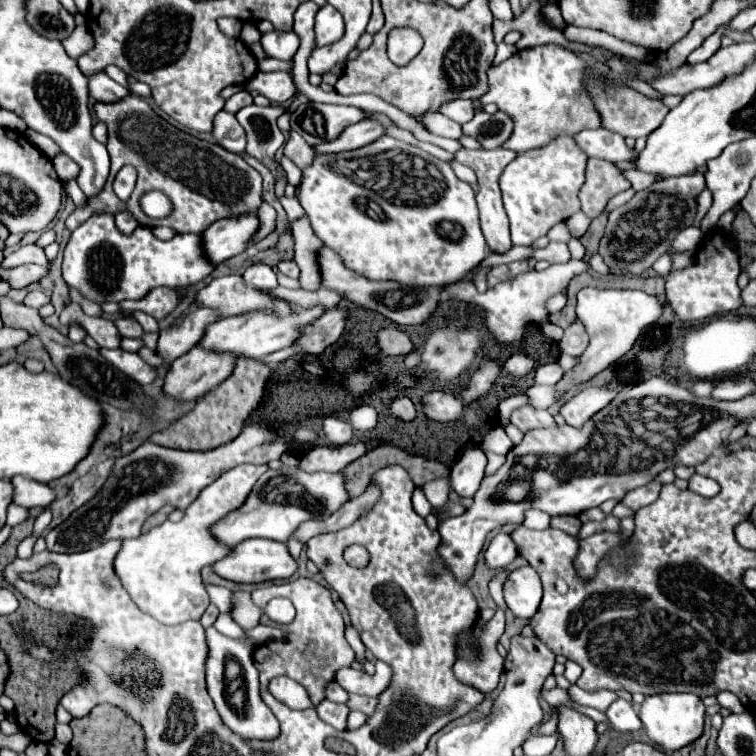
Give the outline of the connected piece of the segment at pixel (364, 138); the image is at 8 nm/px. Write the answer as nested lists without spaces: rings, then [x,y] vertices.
[[[361,120],[361,122],[345,128],[339,138],[325,142],[325,144],[319,144],[319,146],[313,146],[313,152],[315,154],[339,154],[339,152],[345,152],[345,150],[357,150],[365,144],[371,144],[373,140],[377,140],[383,134],[385,132],[383,132],[379,122]]]

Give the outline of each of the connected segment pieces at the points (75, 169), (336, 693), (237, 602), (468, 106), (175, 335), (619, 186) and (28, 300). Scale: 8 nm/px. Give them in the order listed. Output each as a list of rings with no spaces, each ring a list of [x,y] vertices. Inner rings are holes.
[[[59,152],[59,154],[53,158],[53,166],[55,166],[55,170],[57,170],[57,176],[59,176],[63,182],[69,182],[69,180],[77,178],[79,172],[81,172],[79,164],[75,164],[75,162],[73,162],[67,154],[63,154],[63,152]]]
[[[334,680],[326,687],[326,699],[339,704],[346,704],[349,694]]]
[[[235,591],[233,594],[233,610],[231,616],[241,628],[249,630],[259,626],[261,610],[251,602],[251,594],[246,591]]]
[[[451,100],[449,104],[445,104],[445,108],[440,108],[439,111],[443,116],[455,120],[457,124],[465,124],[475,116],[471,100]]]
[[[201,308],[183,316],[181,324],[161,330],[157,354],[163,358],[163,366],[169,366],[175,358],[189,352],[197,344],[197,340],[201,340],[201,332],[205,332],[205,324],[211,324],[215,320],[217,314],[213,310]]]
[[[589,158],[585,168],[585,182],[579,190],[581,212],[593,220],[597,214],[603,212],[607,200],[623,190],[631,188],[631,184],[619,174],[619,170],[599,158]]]
[[[41,290],[29,292],[29,294],[25,296],[25,300],[23,300],[23,304],[25,304],[25,306],[31,306],[31,308],[41,308],[41,306],[45,306],[45,304],[49,304],[49,302],[51,302],[51,298],[45,296]]]

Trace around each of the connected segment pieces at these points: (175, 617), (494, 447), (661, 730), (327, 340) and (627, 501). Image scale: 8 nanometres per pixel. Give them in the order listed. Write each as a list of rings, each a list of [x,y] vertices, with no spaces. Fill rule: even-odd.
[[[235,466],[221,474],[219,480],[209,484],[195,498],[195,502],[189,504],[181,522],[167,520],[161,526],[149,530],[147,534],[141,534],[139,538],[123,540],[121,550],[117,552],[113,562],[113,570],[125,586],[127,594],[143,612],[151,614],[167,626],[201,618],[205,608],[193,608],[199,606],[193,604],[193,594],[201,594],[201,590],[205,590],[199,570],[221,560],[229,552],[227,548],[219,546],[217,540],[213,540],[213,536],[209,534],[209,526],[217,522],[217,518],[223,518],[231,510],[239,508],[265,470],[267,466]]]
[[[497,426],[486,433],[480,446],[487,451],[501,455],[506,455],[514,447],[501,426]]]
[[[681,692],[653,694],[645,696],[639,708],[639,720],[643,722],[647,736],[665,750],[679,750],[697,740],[703,732],[703,718],[705,718],[705,706],[697,694],[681,694]]]
[[[341,308],[327,310],[315,322],[301,328],[299,338],[295,344],[301,348],[303,354],[321,354],[327,346],[335,344],[345,328],[347,312]]]
[[[653,480],[653,482],[649,482],[649,484],[641,486],[641,488],[631,490],[631,492],[623,498],[623,504],[629,506],[629,508],[635,512],[637,508],[643,508],[643,506],[655,502],[655,500],[659,498],[659,492],[661,492],[661,484],[657,484],[657,482]]]

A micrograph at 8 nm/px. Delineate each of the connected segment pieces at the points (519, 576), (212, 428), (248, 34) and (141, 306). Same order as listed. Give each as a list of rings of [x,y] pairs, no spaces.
[[[521,566],[509,572],[503,594],[507,608],[517,618],[529,618],[537,612],[541,602],[541,578],[531,566]]]
[[[237,360],[235,370],[227,380],[223,380],[217,388],[207,392],[203,398],[199,398],[195,408],[185,416],[181,416],[177,422],[173,422],[169,428],[153,432],[149,442],[165,448],[193,450],[193,452],[213,450],[231,442],[241,432],[241,424],[245,422],[245,418],[259,404],[267,378],[269,378],[269,368],[265,364],[255,360]]]
[[[244,22],[240,33],[240,39],[247,45],[259,42],[261,39],[260,31],[251,24],[250,22]]]
[[[153,288],[145,298],[141,300],[125,300],[121,302],[121,308],[129,314],[133,310],[143,310],[151,314],[155,320],[165,318],[175,306],[179,304],[179,296],[171,288]]]

